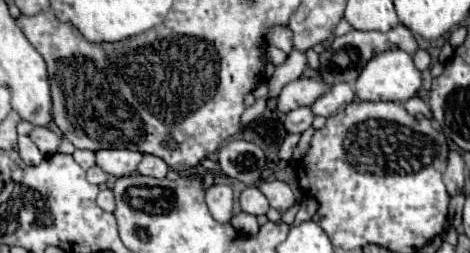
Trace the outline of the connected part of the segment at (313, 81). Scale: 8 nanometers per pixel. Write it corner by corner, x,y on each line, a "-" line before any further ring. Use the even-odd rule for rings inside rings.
300,77
288,85
284,85
284,89
278,95
278,111
288,113
294,111
296,107
310,107
322,93
326,93
330,87
316,79
316,77

